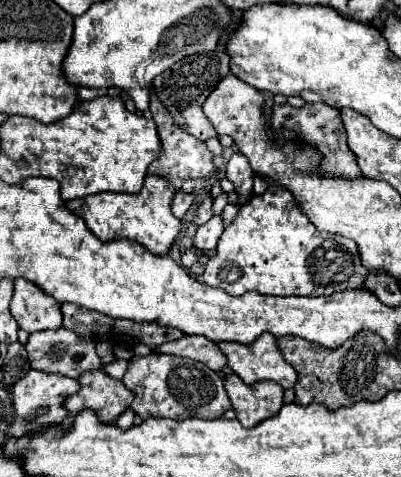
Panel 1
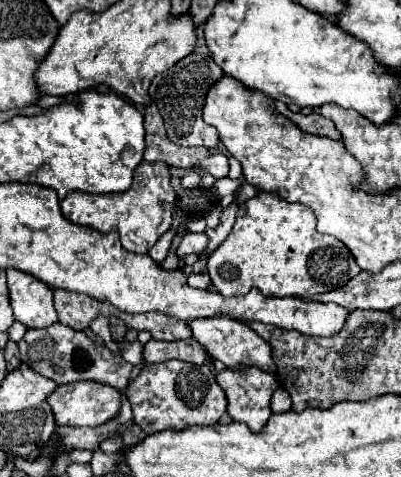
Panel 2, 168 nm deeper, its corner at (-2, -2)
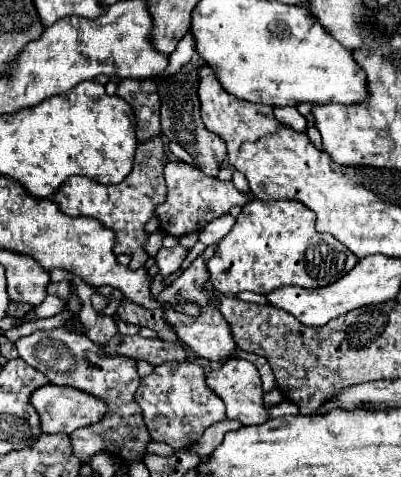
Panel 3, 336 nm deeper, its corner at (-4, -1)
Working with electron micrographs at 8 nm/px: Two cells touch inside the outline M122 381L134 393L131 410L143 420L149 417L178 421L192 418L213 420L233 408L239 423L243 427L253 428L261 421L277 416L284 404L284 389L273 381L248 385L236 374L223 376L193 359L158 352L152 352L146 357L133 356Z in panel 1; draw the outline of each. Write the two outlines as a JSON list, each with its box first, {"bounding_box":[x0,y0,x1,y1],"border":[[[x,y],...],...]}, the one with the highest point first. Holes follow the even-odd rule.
[{"bounding_box":[122,352,232,421],"border":[[[152,352],[146,357],[133,356],[122,381],[125,382],[126,388],[134,393],[131,410],[143,420],[149,417],[178,421],[192,418],[213,420],[219,419],[232,408],[224,386],[224,376],[220,372],[178,355]]]},{"bounding_box":[224,374,284,428],"border":[[[236,374],[224,376],[224,386],[236,419],[246,428],[275,417],[283,407],[284,389],[273,381],[248,385]]]}]

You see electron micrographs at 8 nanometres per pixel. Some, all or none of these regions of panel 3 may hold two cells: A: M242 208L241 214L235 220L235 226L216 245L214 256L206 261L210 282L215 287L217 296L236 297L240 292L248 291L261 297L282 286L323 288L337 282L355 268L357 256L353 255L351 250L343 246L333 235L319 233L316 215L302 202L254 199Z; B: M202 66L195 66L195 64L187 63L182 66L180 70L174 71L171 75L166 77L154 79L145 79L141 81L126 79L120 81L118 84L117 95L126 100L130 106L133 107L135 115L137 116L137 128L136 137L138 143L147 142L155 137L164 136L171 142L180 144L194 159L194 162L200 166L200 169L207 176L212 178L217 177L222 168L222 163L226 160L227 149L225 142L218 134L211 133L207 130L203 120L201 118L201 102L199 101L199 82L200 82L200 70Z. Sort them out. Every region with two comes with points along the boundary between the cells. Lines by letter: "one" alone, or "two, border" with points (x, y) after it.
A: one
B: two, border (156, 80), (156, 91), (159, 99), (159, 123), (162, 135)

